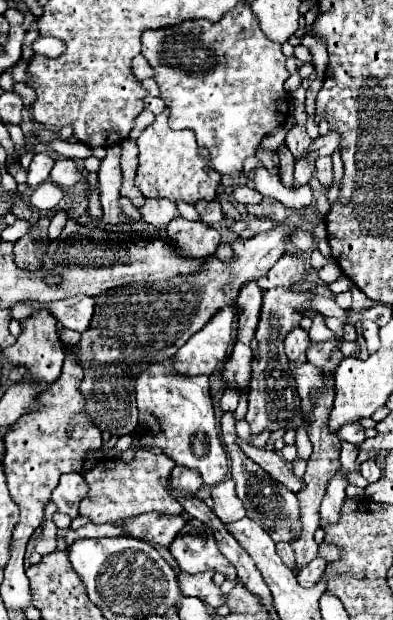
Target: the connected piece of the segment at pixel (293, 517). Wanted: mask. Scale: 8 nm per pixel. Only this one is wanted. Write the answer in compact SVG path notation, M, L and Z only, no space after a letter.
M224 413L222 419L220 419L220 431L222 431L224 445L228 449L228 455L232 459L232 469L230 469L232 471L232 481L236 483L236 495L244 503L246 517L256 521L270 535L288 533L290 543L292 543L292 539L300 537L300 533L302 533L302 523L298 523L300 521L298 499L296 499L296 495L290 489L286 489L282 483L276 483L260 465L256 465L252 459L248 459L242 453L242 449L234 443L234 439L236 439L234 425L236 425L234 413Z

